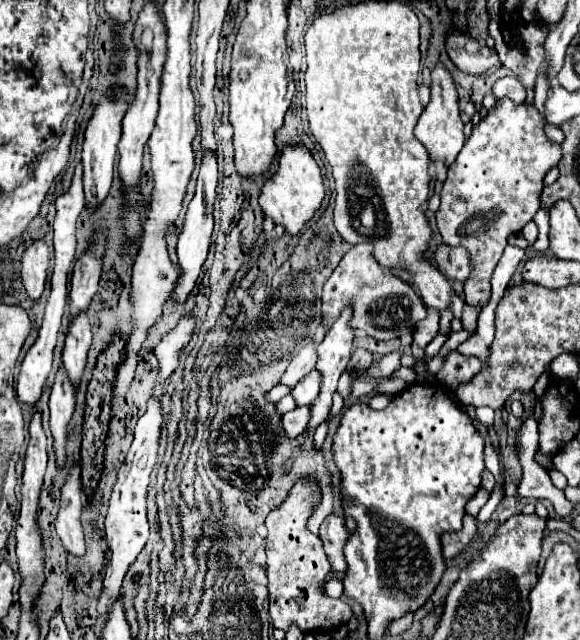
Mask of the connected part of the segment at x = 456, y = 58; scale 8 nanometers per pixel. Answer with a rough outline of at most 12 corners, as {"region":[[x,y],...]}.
{"region":[[450,35],[446,51],[468,75],[498,65],[496,51],[470,35]]}

